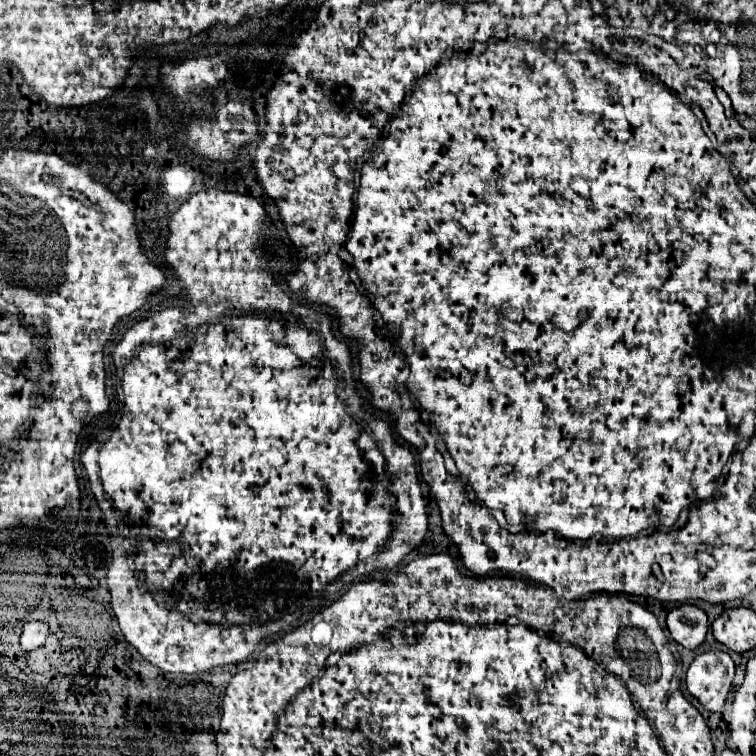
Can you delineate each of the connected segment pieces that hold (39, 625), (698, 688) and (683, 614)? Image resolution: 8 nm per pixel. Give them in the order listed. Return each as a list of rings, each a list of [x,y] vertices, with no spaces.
[[[26,622],[24,624],[24,632],[20,636],[20,646],[22,652],[28,654],[32,650],[36,650],[38,646],[42,646],[46,642],[48,636],[48,624],[46,622]]]
[[[724,650],[702,652],[694,658],[686,674],[686,686],[710,712],[722,712],[734,678],[734,662]]]
[[[682,604],[668,612],[668,630],[672,638],[688,650],[696,650],[708,632],[708,616],[702,608]]]

